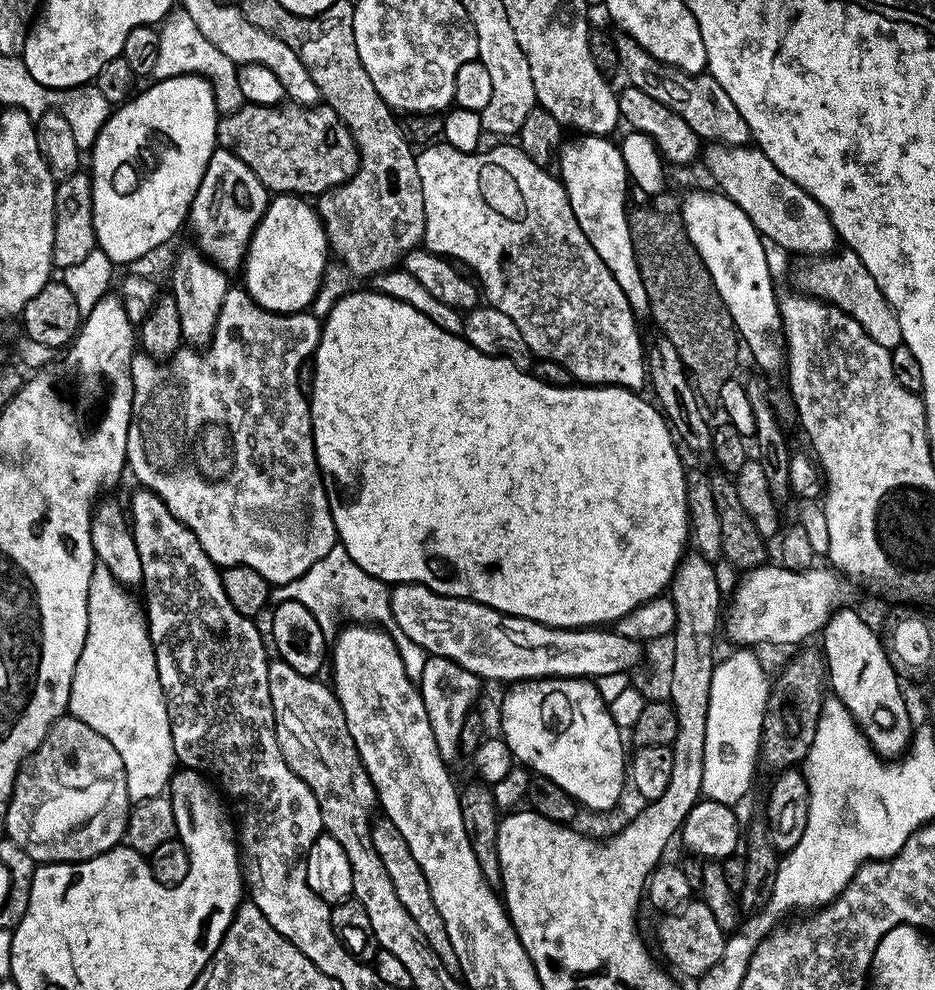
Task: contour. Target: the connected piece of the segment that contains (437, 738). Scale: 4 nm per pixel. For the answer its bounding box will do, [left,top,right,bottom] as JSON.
[418,655,482,762]

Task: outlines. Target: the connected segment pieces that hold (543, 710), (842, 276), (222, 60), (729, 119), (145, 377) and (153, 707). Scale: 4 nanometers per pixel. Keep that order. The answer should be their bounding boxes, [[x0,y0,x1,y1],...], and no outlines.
[[500,677,626,812],[790,250,902,349],[152,10,246,114],[616,33,750,146],[126,286,338,586],[68,563,178,801]]

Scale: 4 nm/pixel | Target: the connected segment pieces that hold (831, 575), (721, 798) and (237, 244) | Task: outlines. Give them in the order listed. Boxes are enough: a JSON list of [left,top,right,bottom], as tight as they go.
[[722,562,844,646],[701,650,770,805],[190,147,269,274]]

